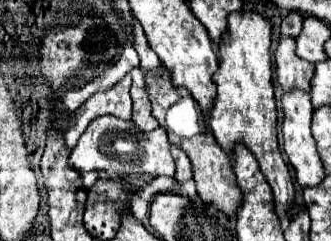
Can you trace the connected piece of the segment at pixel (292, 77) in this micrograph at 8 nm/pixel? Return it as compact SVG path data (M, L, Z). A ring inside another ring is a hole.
M281 37L275 49L275 73L283 89L303 89L309 91L309 81L313 77L315 65L297 57L295 39Z

